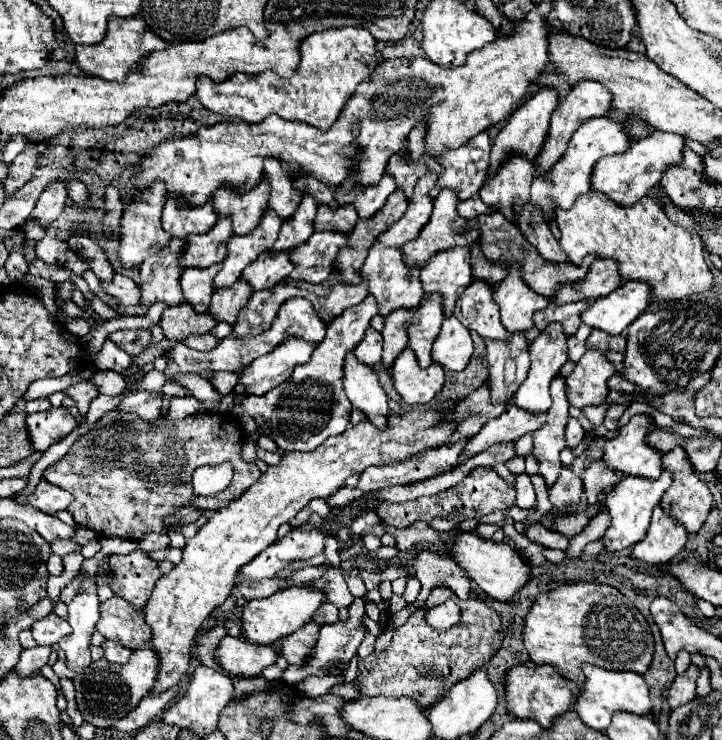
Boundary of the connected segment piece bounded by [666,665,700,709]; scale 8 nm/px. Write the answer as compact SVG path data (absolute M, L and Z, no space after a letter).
M690 665L686 675L678 675L674 679L674 683L670 685L668 689L668 695L666 695L666 701L670 705L670 709L676 709L688 701L694 699L694 689L696 689L696 679L698 679L698 667Z

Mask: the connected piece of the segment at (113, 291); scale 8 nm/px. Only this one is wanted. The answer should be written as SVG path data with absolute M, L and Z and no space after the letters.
M114 273L114 279L110 283L100 283L104 293L108 293L114 299L114 305L138 305L140 303L140 293L138 293L138 285L126 277L126 275L118 275Z

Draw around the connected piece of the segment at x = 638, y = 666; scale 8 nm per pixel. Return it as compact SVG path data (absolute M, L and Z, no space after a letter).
M566 583L548 593L540 593L524 619L522 641L536 665L552 665L556 671L582 687L582 663L604 667L610 671L634 671L644 673L650 667L654 655L654 639L644 615L634 607L634 603L624 597L618 589L600 583Z

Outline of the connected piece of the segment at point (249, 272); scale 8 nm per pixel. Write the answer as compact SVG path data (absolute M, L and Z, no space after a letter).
M266 253L266 255L260 255L256 263L246 267L240 279L254 289L268 289L268 287L274 287L280 279L284 279L292 269L294 265L288 261L288 253L286 255Z

